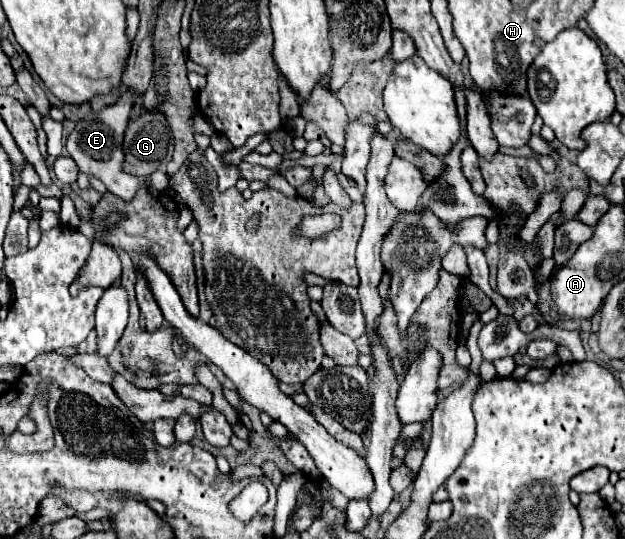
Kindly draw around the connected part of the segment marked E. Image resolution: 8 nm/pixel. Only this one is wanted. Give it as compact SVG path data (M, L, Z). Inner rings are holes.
M133 91L129 93L129 97L123 95L115 105L103 109L101 113L89 111L81 121L77 121L75 131L67 139L67 151L75 159L77 167L83 173L95 175L97 179L101 179L105 183L105 187L123 201L131 201L141 189L139 177L125 175L121 171L121 165L123 165L123 147L121 147L123 145L123 131L125 131L127 119L131 117L131 107L133 107Z

